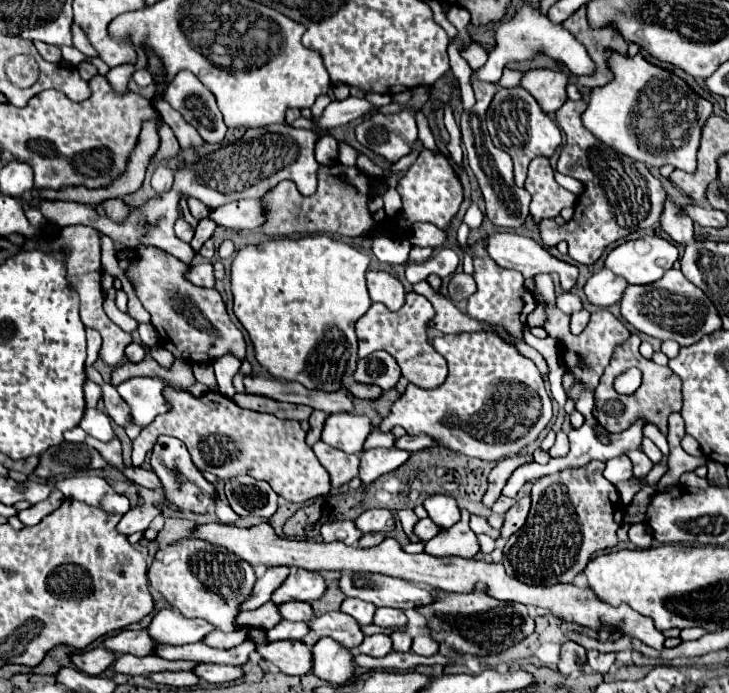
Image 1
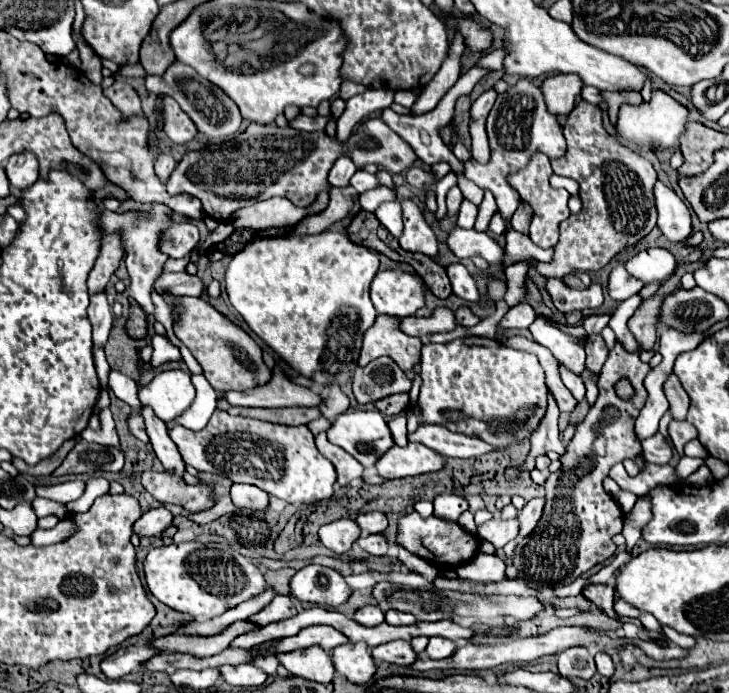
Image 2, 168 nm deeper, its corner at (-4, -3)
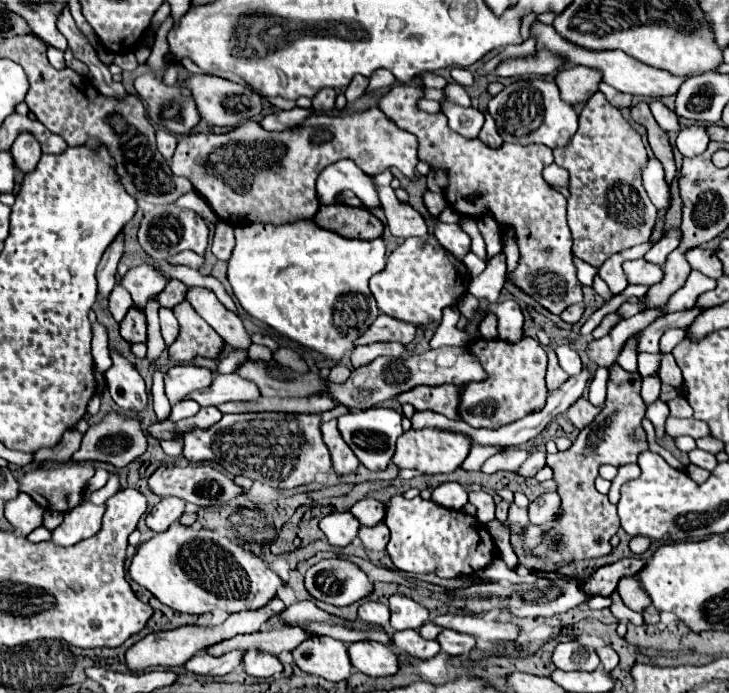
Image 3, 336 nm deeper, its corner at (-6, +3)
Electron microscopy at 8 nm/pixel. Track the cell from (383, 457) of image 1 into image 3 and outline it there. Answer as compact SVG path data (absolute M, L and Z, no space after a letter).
M421 428L421 430L407 430L397 440L397 450L393 462L399 468L413 468L425 474L447 474L457 470L471 450L469 436L461 436L459 432L441 432L437 428Z

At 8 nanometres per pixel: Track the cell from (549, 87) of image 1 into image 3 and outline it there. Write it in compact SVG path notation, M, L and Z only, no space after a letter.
M567 66L557 72L555 82L565 102L579 104L589 100L589 96L599 90L601 72L589 66Z

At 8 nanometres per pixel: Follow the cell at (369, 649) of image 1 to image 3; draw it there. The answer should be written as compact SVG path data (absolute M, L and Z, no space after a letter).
M401 630L393 634L393 648L403 650L417 658L433 658L439 654L441 646L437 640L425 640L417 630Z

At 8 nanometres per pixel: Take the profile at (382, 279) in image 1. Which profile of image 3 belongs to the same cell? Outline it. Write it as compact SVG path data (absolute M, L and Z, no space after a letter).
M407 238L391 252L385 270L369 280L369 288L383 314L413 324L415 328L423 328L433 322L439 324L443 308L457 306L457 302L467 294L469 282L469 270L451 252L421 238Z

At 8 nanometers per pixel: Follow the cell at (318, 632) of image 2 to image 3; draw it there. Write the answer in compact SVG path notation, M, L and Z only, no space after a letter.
M289 626L289 628L273 628L267 632L253 632L249 636L235 636L229 640L223 640L221 644L215 644L211 648L207 648L207 652L211 656L221 656L229 650L263 650L263 652L271 652L271 654L279 654L283 650L295 650L303 640L307 640L309 636L297 628L297 626Z

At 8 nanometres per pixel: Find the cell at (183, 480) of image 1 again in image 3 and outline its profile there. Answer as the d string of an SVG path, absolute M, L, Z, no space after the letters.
M109 352L113 364L105 372L105 384L117 406L123 410L145 410L149 396L141 374L119 352Z

